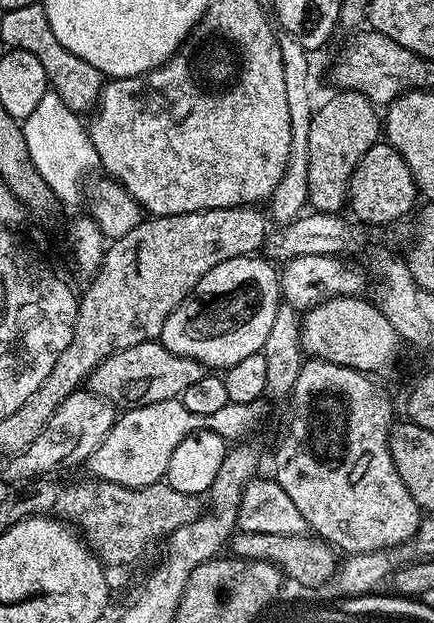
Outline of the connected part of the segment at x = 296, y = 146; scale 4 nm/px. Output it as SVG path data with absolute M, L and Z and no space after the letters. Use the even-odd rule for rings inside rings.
M286 33L278 36L278 45L281 50L283 63L284 90L287 91L288 114L291 119L292 135L288 152L288 165L284 170L284 178L276 186L268 202L268 212L271 219L277 221L277 225L288 224L297 220L309 203L308 200L308 141L311 129L311 119L315 110L319 108L321 99L312 98L312 86L310 84L310 54L306 48L300 46L298 40Z

